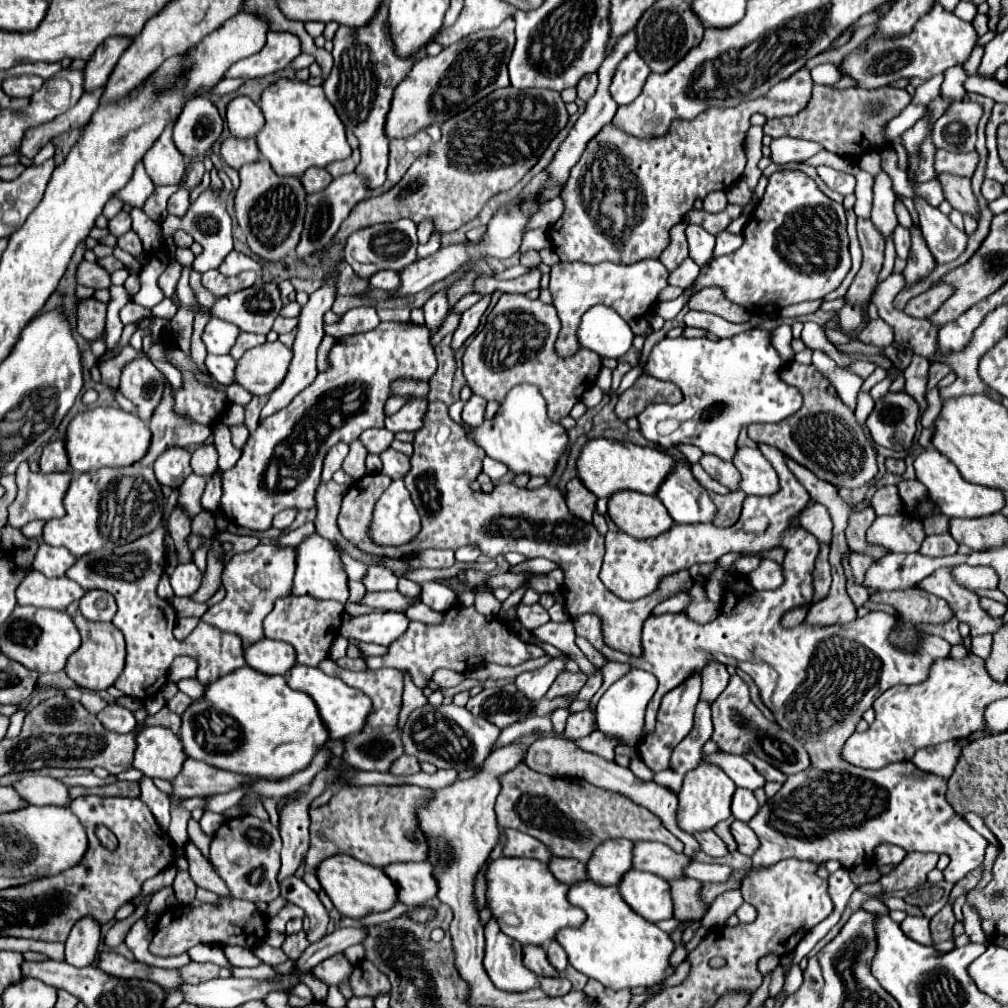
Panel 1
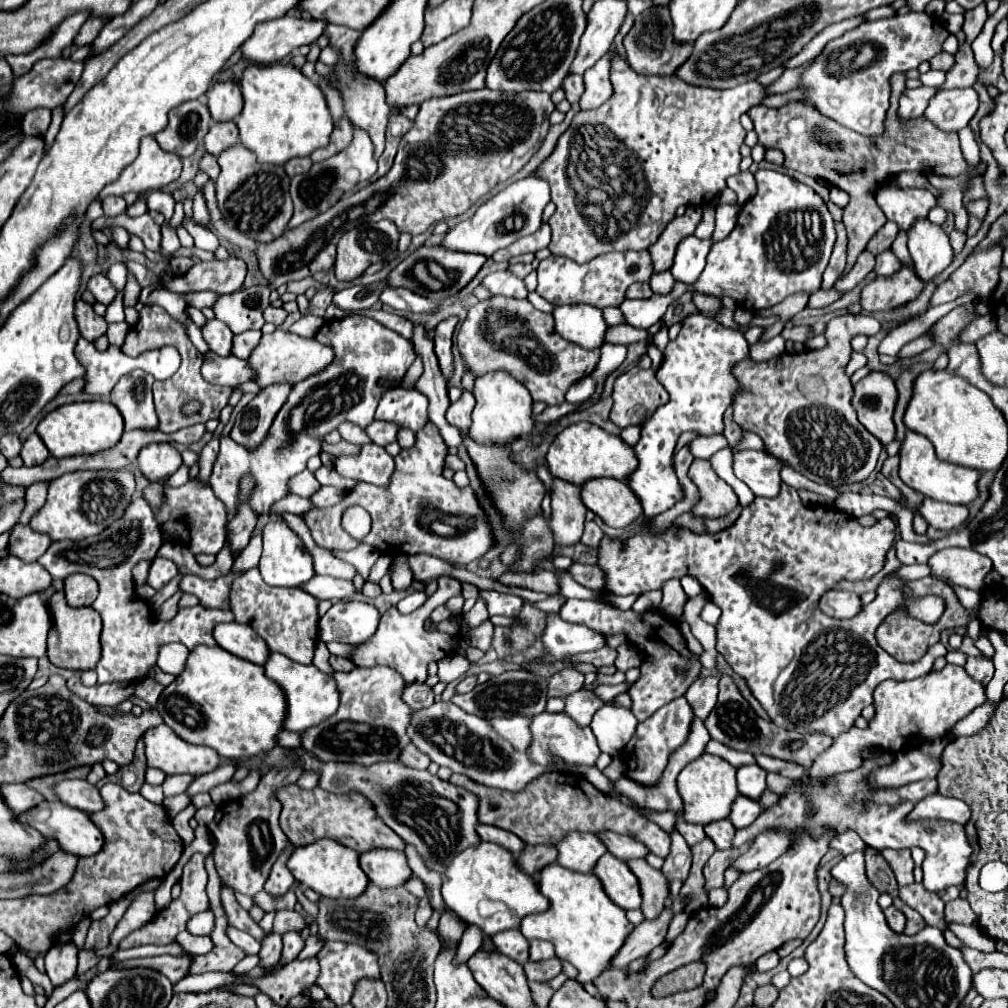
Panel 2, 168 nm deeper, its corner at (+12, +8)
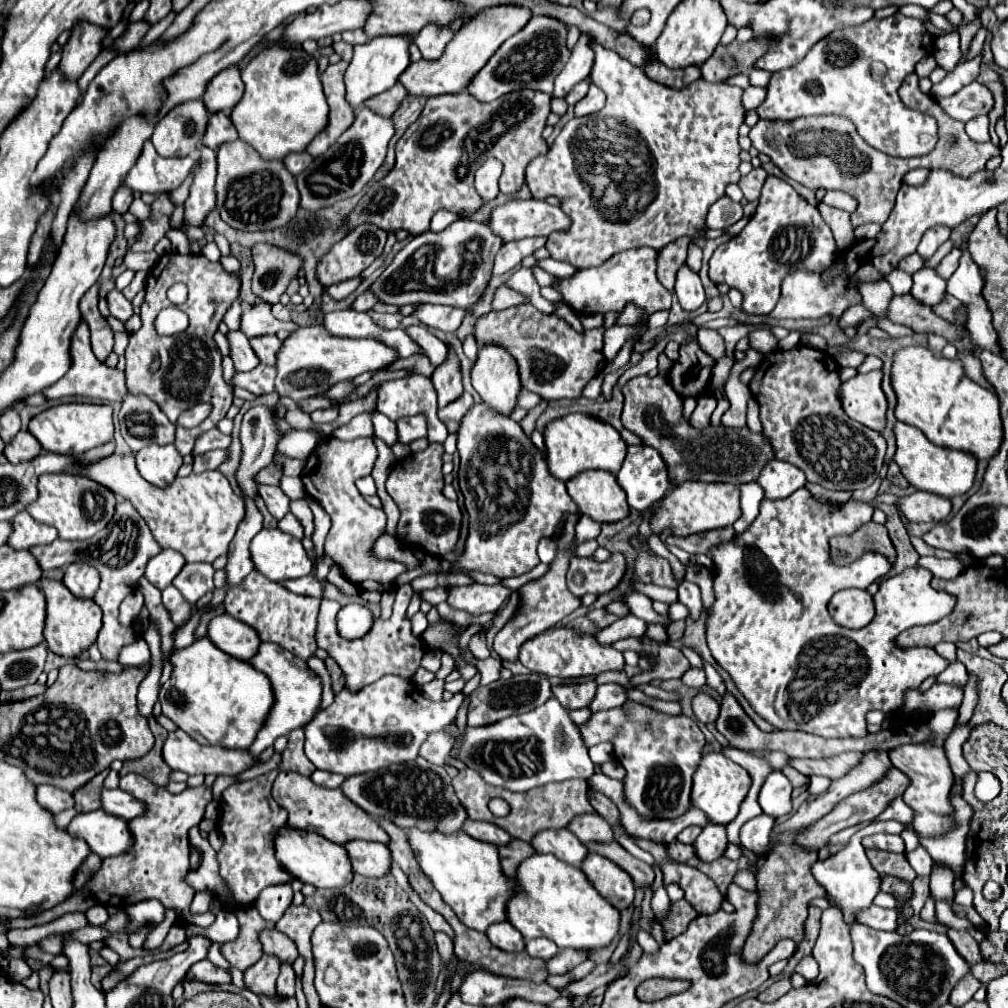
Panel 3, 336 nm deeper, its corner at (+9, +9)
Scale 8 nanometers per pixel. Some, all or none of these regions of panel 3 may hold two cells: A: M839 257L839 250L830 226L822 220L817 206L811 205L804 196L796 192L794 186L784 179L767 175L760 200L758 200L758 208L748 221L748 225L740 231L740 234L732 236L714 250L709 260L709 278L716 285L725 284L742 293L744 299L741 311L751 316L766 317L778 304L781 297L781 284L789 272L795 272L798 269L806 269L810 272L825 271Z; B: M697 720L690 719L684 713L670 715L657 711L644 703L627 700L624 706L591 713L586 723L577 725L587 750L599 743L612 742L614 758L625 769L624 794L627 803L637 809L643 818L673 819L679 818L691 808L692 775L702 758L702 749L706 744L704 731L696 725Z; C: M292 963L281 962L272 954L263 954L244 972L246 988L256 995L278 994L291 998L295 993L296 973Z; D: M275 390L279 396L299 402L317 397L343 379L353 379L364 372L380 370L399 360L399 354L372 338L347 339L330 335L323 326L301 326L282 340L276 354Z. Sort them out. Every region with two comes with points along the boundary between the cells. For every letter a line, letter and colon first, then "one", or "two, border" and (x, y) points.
A: one
B: one
C: two, border (281, 962), (276, 977), (275, 993)
D: one

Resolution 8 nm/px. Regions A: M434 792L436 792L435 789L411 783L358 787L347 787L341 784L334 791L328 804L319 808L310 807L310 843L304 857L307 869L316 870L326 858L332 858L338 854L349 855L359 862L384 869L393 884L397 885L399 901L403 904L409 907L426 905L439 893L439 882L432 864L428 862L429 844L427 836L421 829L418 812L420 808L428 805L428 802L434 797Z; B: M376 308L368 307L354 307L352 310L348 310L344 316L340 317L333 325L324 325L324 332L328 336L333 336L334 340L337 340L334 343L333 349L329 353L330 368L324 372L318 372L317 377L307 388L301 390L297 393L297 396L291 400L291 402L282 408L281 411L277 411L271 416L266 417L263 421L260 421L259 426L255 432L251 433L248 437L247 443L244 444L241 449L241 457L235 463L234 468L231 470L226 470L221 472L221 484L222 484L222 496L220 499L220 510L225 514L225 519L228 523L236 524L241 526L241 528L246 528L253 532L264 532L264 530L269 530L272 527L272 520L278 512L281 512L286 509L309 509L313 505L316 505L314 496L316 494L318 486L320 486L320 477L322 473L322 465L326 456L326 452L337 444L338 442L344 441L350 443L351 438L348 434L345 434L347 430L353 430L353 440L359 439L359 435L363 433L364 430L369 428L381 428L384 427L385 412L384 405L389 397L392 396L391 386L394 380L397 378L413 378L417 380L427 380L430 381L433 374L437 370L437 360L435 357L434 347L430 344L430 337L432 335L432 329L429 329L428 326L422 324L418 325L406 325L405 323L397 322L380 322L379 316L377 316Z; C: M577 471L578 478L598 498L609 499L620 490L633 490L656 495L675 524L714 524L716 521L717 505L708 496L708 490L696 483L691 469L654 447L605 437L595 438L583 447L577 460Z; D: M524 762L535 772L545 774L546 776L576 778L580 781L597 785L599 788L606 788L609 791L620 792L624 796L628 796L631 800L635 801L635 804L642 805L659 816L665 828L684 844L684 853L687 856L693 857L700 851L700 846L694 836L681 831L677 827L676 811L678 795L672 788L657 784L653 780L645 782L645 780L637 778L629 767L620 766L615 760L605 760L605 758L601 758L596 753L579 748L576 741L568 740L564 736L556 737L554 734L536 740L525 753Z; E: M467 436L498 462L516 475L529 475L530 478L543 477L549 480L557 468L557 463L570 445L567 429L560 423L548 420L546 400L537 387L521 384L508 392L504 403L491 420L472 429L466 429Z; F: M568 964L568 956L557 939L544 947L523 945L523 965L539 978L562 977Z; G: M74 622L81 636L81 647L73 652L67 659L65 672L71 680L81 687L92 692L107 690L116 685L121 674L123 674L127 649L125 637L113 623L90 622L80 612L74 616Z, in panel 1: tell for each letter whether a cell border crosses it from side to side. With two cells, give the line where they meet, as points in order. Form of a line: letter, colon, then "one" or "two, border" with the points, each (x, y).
A: two, border (427, 861), (401, 861), (389, 863), (383, 868)
B: two, border (380, 322), (375, 327), (337, 340)
C: two, border (677, 462), (672, 472), (657, 488), (656, 494)
D: one
E: one
F: two, border (544, 947), (546, 958), (561, 973)
G: one

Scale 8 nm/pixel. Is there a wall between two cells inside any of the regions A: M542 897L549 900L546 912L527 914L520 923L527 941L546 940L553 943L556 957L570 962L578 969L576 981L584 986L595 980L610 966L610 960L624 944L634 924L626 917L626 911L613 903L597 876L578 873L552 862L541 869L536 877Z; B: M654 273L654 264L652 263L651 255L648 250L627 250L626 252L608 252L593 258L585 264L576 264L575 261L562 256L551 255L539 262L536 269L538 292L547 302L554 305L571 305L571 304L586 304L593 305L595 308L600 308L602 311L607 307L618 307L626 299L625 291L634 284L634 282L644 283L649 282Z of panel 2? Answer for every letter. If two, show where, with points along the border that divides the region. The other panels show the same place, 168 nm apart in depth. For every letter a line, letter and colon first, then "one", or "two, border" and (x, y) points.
A: one
B: one

